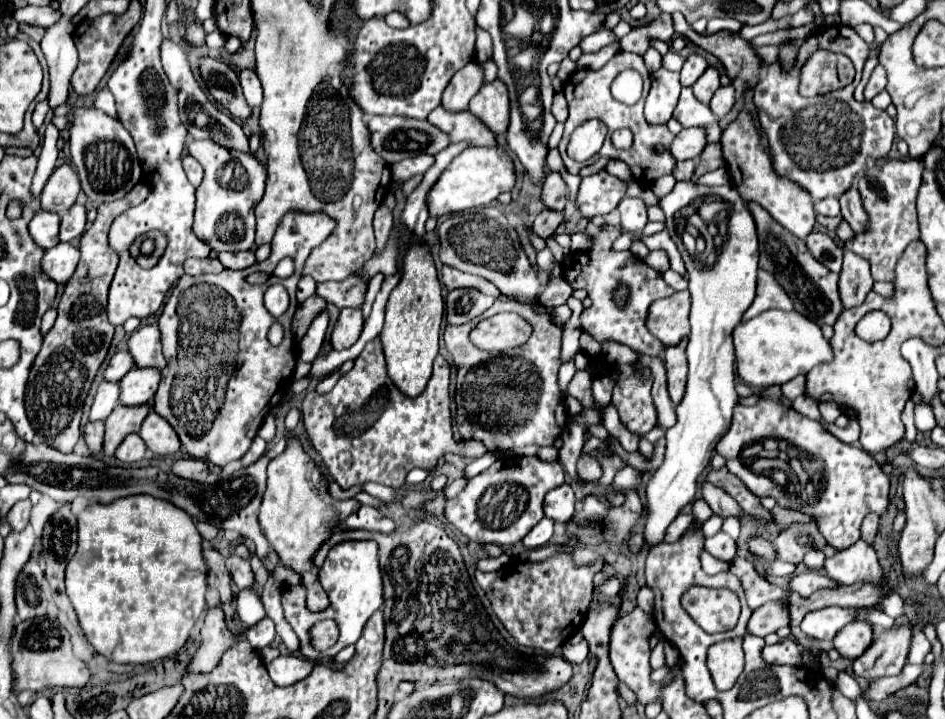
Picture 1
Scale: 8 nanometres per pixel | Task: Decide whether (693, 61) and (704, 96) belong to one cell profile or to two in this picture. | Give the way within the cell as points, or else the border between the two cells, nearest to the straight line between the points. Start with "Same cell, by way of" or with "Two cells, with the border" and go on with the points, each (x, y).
Two cells, with the border (692, 87), (706, 72), (708, 67)

